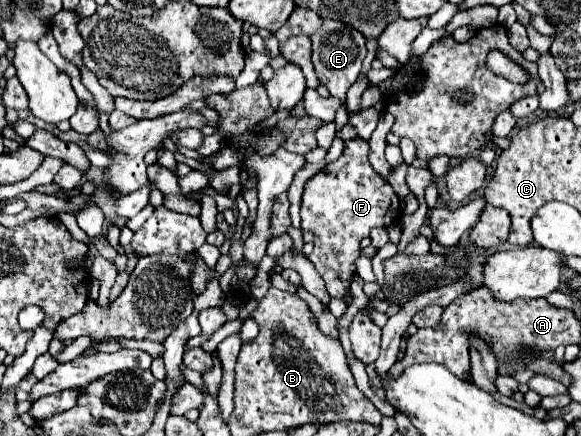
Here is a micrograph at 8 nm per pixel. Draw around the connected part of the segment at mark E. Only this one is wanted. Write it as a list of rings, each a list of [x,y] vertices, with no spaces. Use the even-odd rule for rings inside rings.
[[[324,19],[320,33],[314,33],[310,39],[312,39],[312,63],[320,83],[330,91],[332,97],[338,97],[346,107],[346,89],[358,79],[362,59],[366,57],[368,51],[364,35],[356,33],[356,29],[348,29],[348,25],[344,25],[342,21]]]

